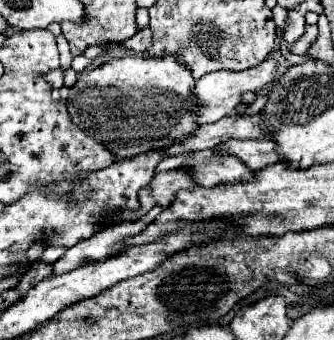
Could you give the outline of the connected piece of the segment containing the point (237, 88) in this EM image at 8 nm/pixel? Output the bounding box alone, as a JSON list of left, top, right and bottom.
[195,57,279,125]

